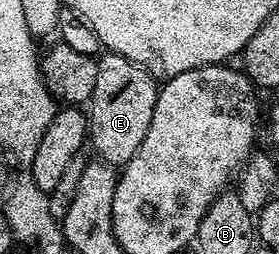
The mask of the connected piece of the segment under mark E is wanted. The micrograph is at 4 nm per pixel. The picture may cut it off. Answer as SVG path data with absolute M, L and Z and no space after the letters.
M104 52L97 62L97 81L89 100L89 145L99 152L96 153L98 160L112 167L122 167L137 155L137 147L141 147L141 139L145 139L149 123L153 123L153 107L157 103L160 86L147 70L116 53Z

